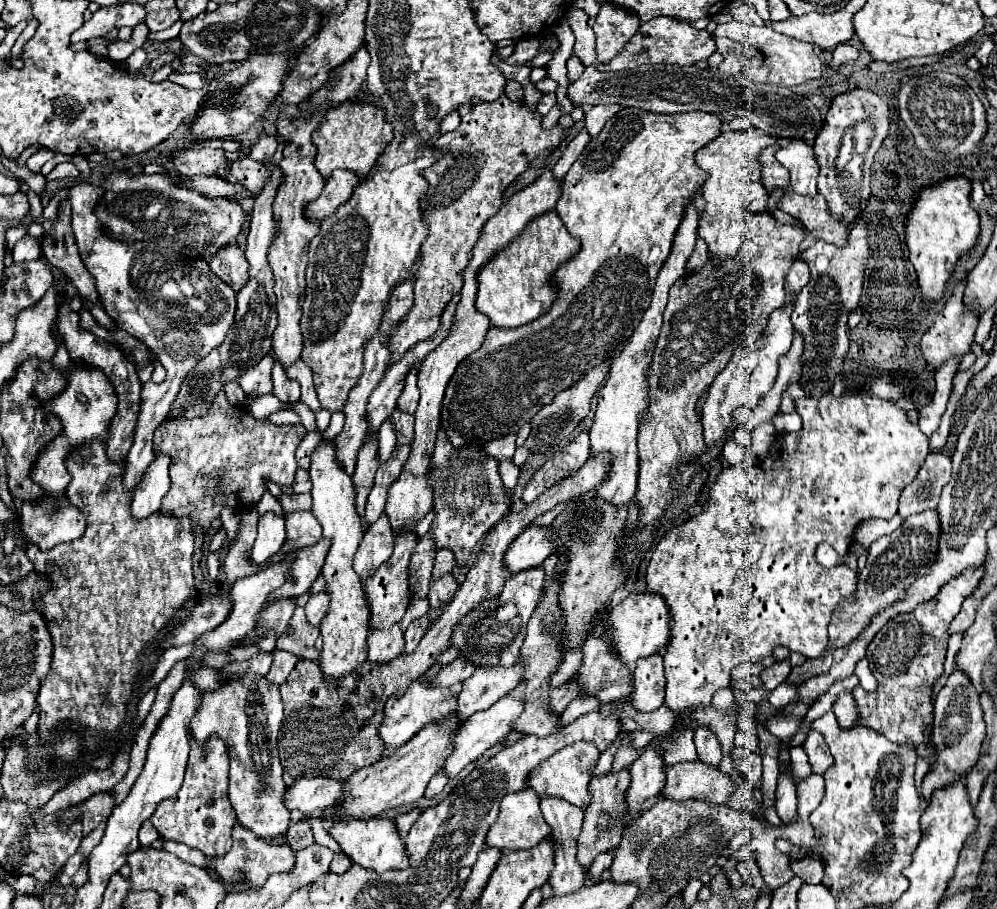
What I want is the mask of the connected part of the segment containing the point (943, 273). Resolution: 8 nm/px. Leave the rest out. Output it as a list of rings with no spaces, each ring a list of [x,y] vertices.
[[[951,178],[951,180],[945,180],[937,186],[925,188],[923,192],[919,192],[917,202],[907,216],[905,226],[907,226],[907,248],[911,252],[909,260],[917,272],[917,282],[919,282],[919,288],[923,294],[923,306],[927,308],[927,306],[933,306],[937,300],[943,298],[945,286],[947,286],[959,258],[963,254],[967,254],[977,242],[981,226],[979,226],[977,212],[971,208],[971,182],[967,178]]]

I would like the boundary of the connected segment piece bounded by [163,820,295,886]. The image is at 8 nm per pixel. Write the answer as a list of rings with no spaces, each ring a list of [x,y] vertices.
[[[237,820],[233,826],[233,848],[223,858],[209,860],[199,850],[193,850],[189,846],[185,846],[181,842],[173,842],[173,840],[165,840],[163,848],[171,854],[177,854],[177,858],[181,858],[189,864],[195,864],[201,868],[209,866],[209,868],[217,870],[225,882],[251,882],[251,884],[263,886],[271,874],[283,874],[283,872],[293,870],[293,866],[295,866],[295,850],[287,842],[267,844],[267,840],[261,840],[255,834],[249,834],[245,828],[241,828],[241,824]]]

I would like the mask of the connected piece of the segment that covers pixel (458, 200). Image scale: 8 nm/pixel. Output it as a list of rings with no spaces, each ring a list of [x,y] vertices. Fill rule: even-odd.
[[[505,94],[497,102],[479,102],[477,106],[473,106],[473,110],[459,110],[459,116],[461,116],[459,128],[443,134],[437,140],[437,146],[449,146],[449,156],[443,154],[429,170],[423,170],[425,178],[429,178],[431,184],[421,206],[425,220],[429,224],[429,236],[421,246],[423,262],[415,274],[415,304],[409,310],[407,318],[391,332],[389,338],[391,364],[397,362],[415,342],[427,340],[439,328],[439,318],[445,304],[463,286],[461,272],[471,258],[469,254],[479,238],[483,224],[501,208],[503,200],[501,192],[505,190],[505,186],[509,186],[521,172],[525,172],[535,156],[555,150],[559,142],[565,138],[565,130],[561,126],[555,126],[551,132],[545,132],[541,128],[541,114],[531,114],[525,104],[509,102]]]

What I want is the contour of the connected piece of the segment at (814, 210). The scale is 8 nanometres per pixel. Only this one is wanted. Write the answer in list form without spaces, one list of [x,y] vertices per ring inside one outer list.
[[[787,194],[777,204],[777,208],[799,218],[803,222],[803,226],[815,238],[821,238],[821,240],[837,244],[837,246],[843,246],[847,242],[849,228],[841,226],[839,222],[833,222],[829,208],[827,208],[827,202],[825,202],[825,198],[821,198],[821,194],[817,194],[815,200],[801,198],[801,196],[795,196],[795,194]]]

